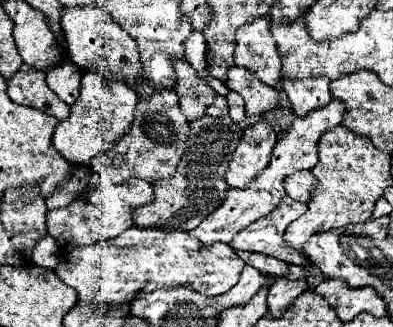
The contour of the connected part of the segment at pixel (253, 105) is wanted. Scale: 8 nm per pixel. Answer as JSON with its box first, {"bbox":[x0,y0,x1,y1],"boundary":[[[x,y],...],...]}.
{"bbox":[227,66,279,116],"boundary":[[[231,66],[227,70],[227,88],[233,92],[239,92],[245,100],[245,112],[247,116],[253,114],[265,114],[279,106],[279,94],[273,86],[263,84],[251,70],[241,66]]]}

